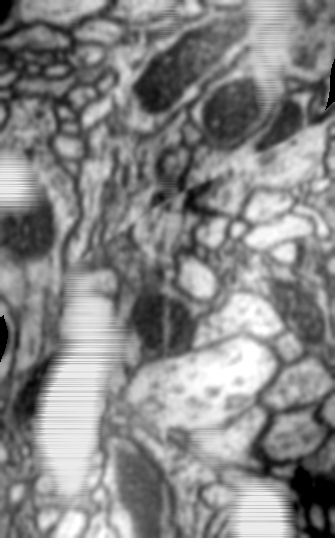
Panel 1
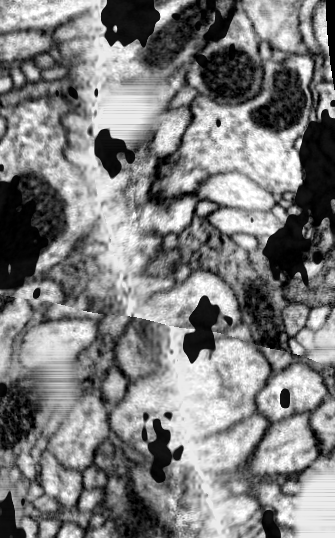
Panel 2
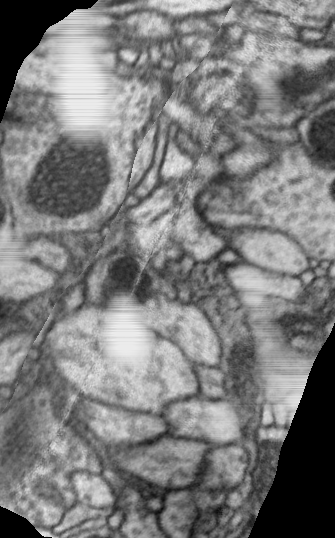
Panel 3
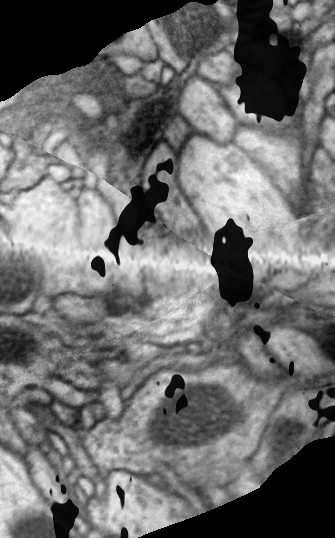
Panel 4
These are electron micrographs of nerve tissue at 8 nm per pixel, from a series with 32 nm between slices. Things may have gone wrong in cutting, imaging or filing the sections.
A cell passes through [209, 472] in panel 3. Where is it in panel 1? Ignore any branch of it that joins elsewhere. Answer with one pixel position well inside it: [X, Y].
[333, 412]

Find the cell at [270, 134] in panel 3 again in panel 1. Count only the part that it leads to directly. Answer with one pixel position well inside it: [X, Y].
[191, 135]

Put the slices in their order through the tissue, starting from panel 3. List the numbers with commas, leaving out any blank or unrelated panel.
3, 2, 4, 1

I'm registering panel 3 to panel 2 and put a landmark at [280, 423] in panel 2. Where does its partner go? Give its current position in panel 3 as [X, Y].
[181, 440]

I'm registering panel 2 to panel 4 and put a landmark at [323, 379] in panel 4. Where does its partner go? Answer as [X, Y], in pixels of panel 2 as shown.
[22, 347]

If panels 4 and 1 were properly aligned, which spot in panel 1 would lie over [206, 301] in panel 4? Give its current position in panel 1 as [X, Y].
[156, 266]

